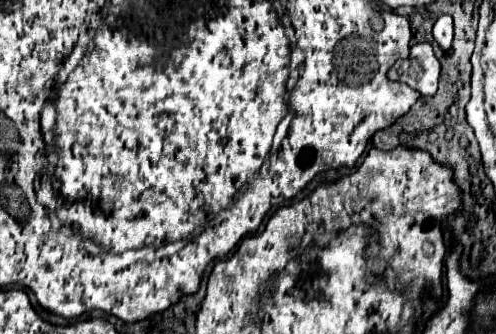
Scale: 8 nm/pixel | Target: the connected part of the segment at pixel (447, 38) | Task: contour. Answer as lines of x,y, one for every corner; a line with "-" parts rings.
439,15
433,25
433,37
443,47
449,49
453,41
453,19
449,15

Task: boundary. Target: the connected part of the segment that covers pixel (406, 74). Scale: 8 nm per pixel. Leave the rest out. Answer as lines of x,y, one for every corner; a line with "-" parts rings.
429,43
413,45
409,57
397,63
399,81
407,83
423,97
433,97
437,93
439,73
441,73
441,65

